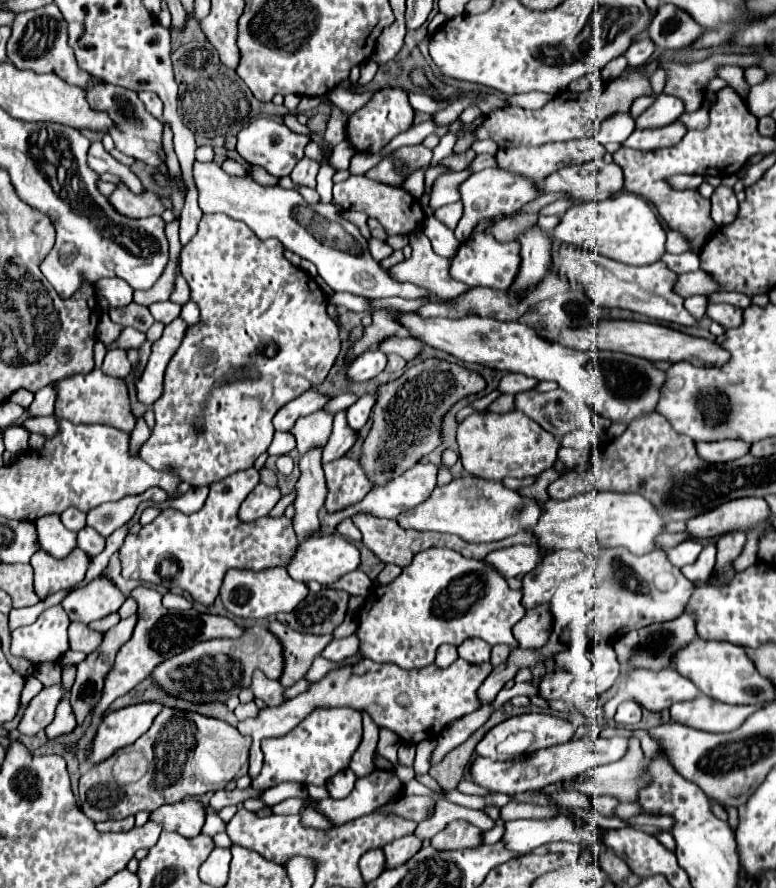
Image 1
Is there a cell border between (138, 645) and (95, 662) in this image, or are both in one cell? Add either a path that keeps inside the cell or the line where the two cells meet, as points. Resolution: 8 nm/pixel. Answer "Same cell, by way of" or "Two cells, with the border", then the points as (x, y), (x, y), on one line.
Two cells, with the border (93, 714), (96, 705), (100, 702), (104, 683), (110, 671), (114, 668), (114, 663), (120, 649), (133, 635), (136, 623), (138, 622), (137, 614)

